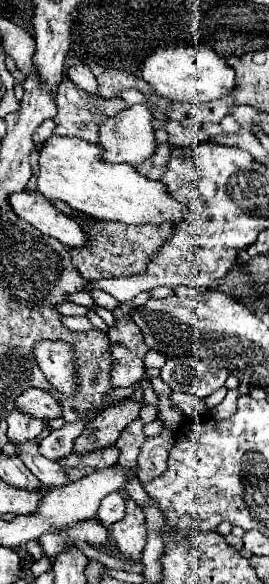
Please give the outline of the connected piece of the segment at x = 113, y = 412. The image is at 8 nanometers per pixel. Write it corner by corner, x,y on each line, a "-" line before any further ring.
128,397
122,403
116,403
112,407
106,407
92,423
88,423
84,433
76,439
74,451
86,453
86,451
114,445
118,435
122,433
122,429
128,423
132,423
134,419
138,419
138,413
142,407
144,407
144,403
140,403
132,397

